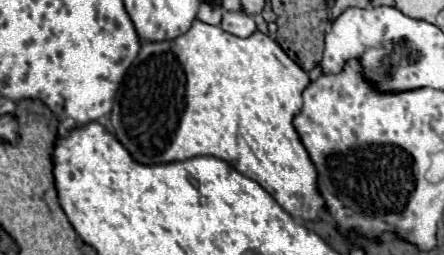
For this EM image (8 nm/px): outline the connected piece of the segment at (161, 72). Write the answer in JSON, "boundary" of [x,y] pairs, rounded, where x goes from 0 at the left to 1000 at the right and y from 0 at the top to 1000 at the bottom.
{"boundary":[[[441,75],[414,137],[387,161],[320,169],[315,224],[302,231],[261,365],[252,498],[270,561],[311,639],[347,647],[477,608],[586,718],[586,733],[653,843],[671,859],[712,859],[730,820],[730,788],[712,749],[712,663],[658,498],[658,459],[680,420],[680,357],[694,325],[694,286],[604,137],[572,122],[563,145],[545,153],[509,129],[491,98]]]}

